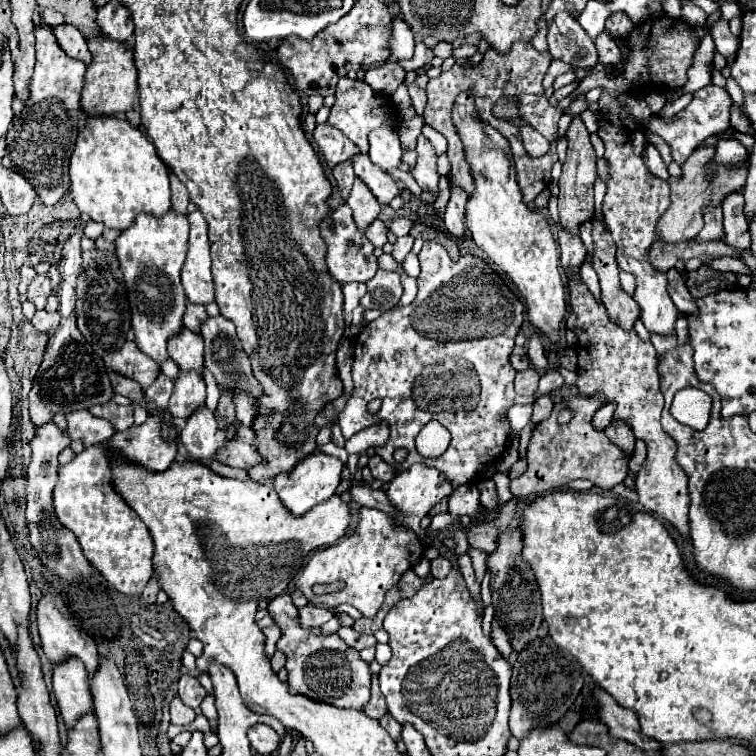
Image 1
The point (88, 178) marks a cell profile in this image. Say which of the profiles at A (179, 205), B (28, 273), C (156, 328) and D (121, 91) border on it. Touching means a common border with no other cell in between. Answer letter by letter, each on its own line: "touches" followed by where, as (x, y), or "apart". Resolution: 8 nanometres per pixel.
A: touches (171, 191)
B: apart
C: touches (146, 214)
D: touches (106, 115)

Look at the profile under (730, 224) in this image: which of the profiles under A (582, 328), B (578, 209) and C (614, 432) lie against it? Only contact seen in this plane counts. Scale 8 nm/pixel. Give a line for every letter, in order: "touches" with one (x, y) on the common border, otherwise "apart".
A: apart
B: apart
C: apart

